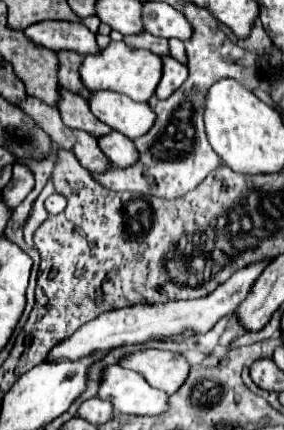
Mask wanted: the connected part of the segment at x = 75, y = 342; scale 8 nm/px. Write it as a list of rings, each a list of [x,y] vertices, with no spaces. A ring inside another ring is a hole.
[[[267,260],[249,264],[241,270],[237,270],[229,280],[219,284],[209,296],[205,298],[195,298],[195,300],[179,300],[179,302],[165,302],[165,304],[139,304],[139,306],[129,306],[121,310],[111,310],[103,312],[103,316],[91,320],[91,324],[85,324],[79,328],[71,338],[67,338],[63,344],[57,344],[47,360],[59,360],[59,356],[69,356],[69,360],[79,360],[83,356],[89,356],[95,350],[103,348],[117,348],[125,344],[141,344],[147,342],[149,338],[155,336],[177,336],[183,332],[183,328],[191,328],[197,334],[209,332],[223,316],[231,316],[235,308],[245,300],[247,292],[259,278],[259,274],[265,270]]]

